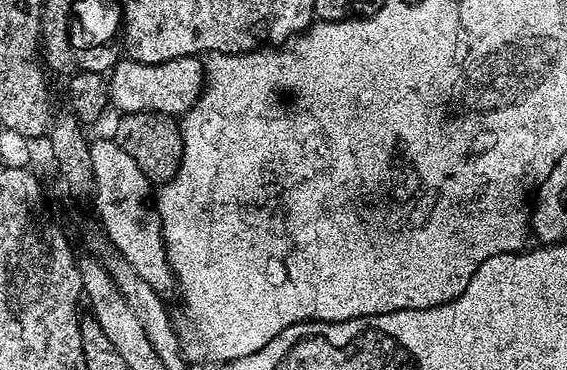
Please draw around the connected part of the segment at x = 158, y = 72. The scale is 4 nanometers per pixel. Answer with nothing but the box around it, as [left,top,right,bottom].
[108,56,204,115]

